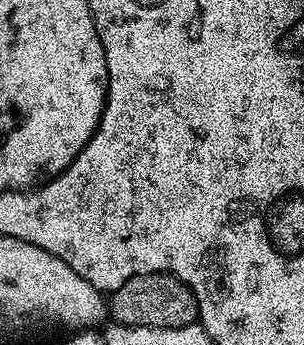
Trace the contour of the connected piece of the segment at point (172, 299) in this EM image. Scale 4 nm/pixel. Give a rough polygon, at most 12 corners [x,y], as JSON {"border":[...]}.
{"border":[[136,274],[111,291],[122,326],[182,328],[198,300],[172,274]]}

